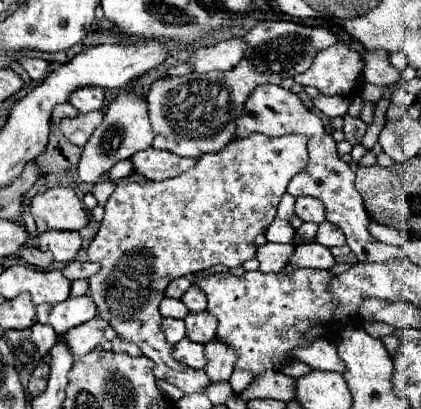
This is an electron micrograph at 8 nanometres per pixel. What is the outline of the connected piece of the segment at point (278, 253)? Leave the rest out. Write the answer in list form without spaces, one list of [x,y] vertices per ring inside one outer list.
[[[265,243],[257,247],[257,259],[261,263],[259,271],[263,273],[279,273],[289,263],[291,255],[295,253],[295,245],[279,245],[279,243]]]

